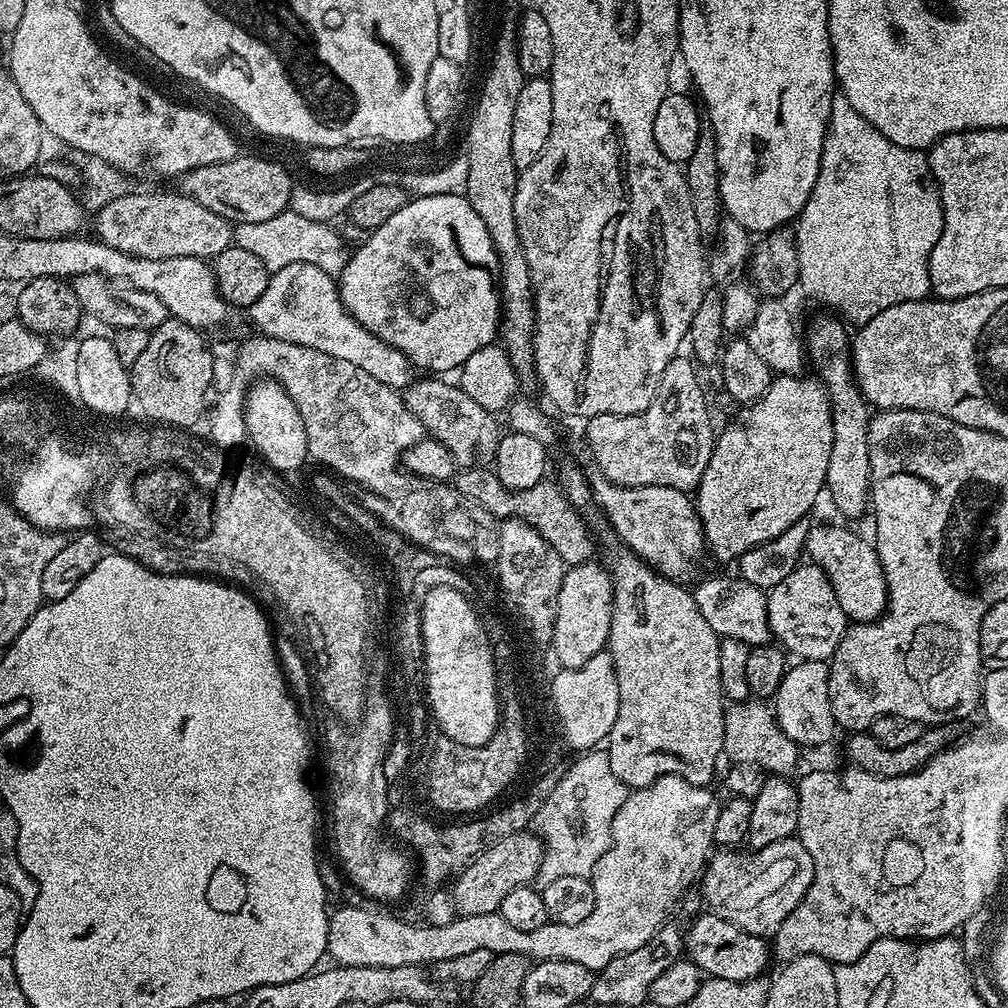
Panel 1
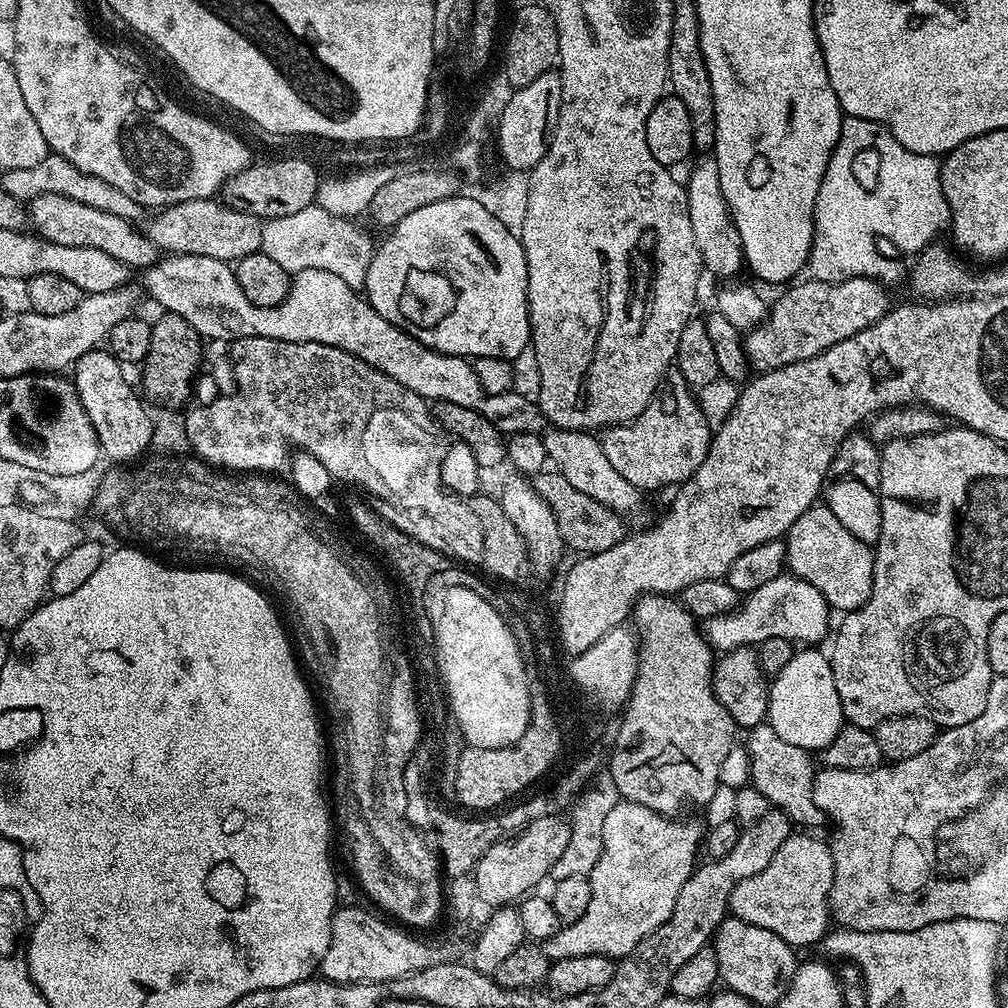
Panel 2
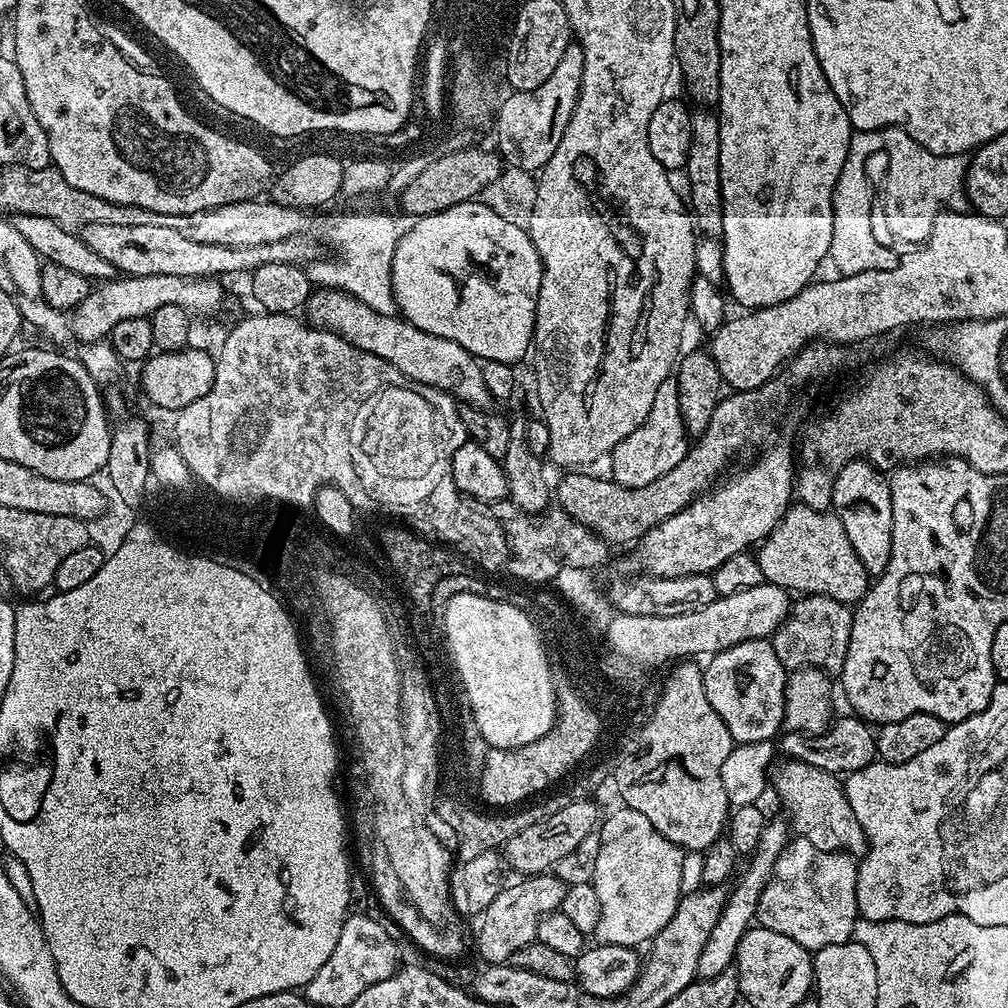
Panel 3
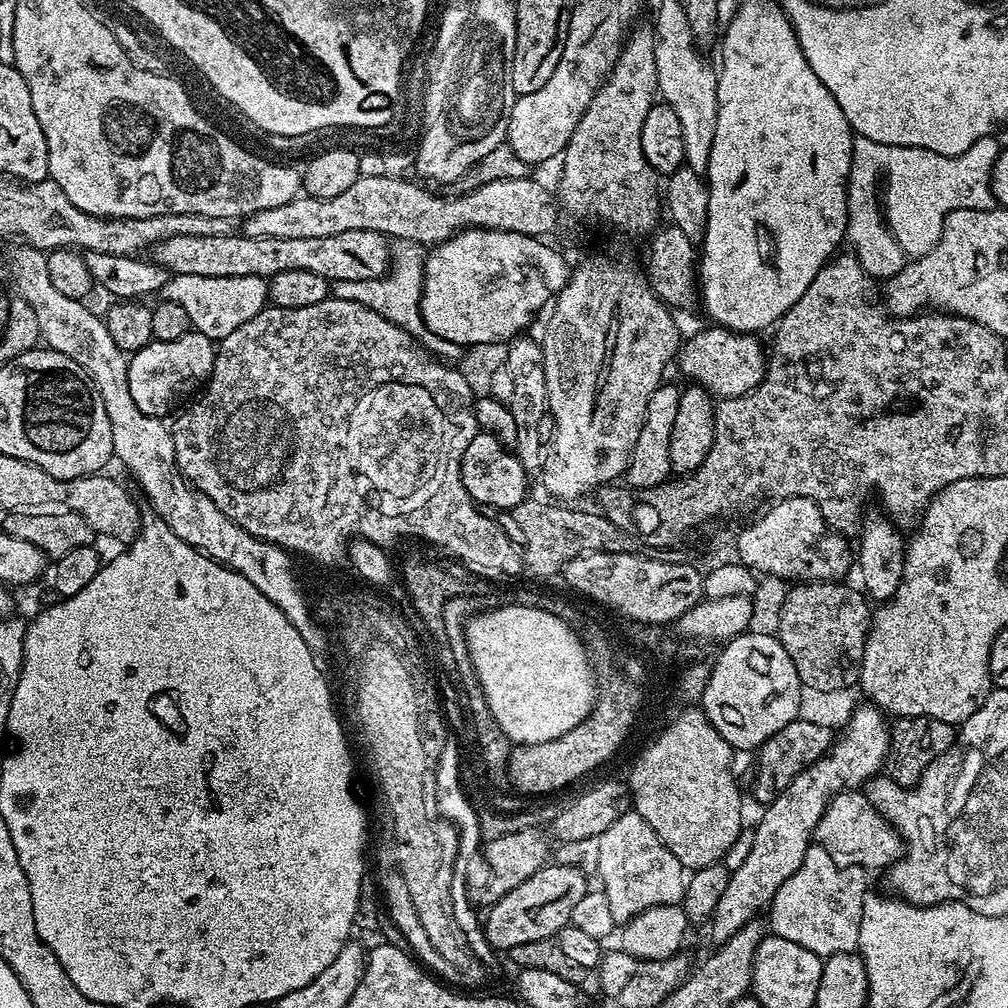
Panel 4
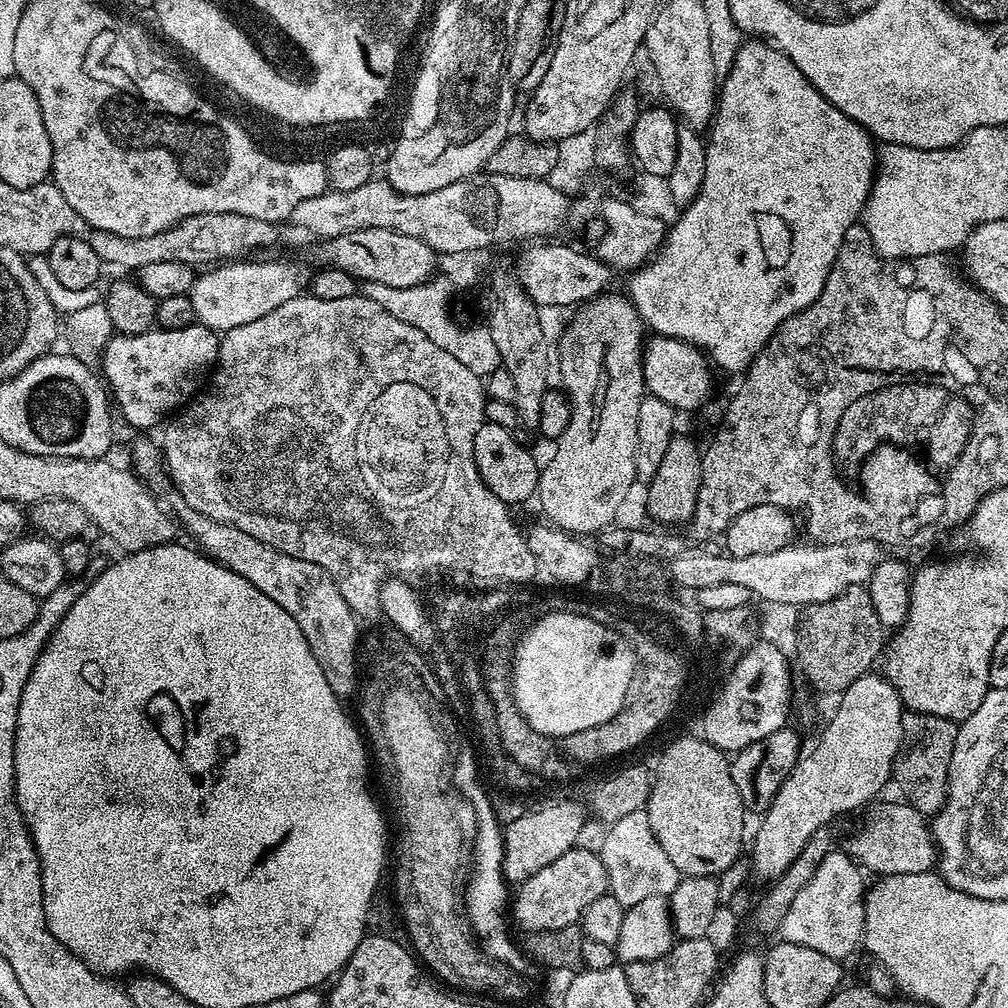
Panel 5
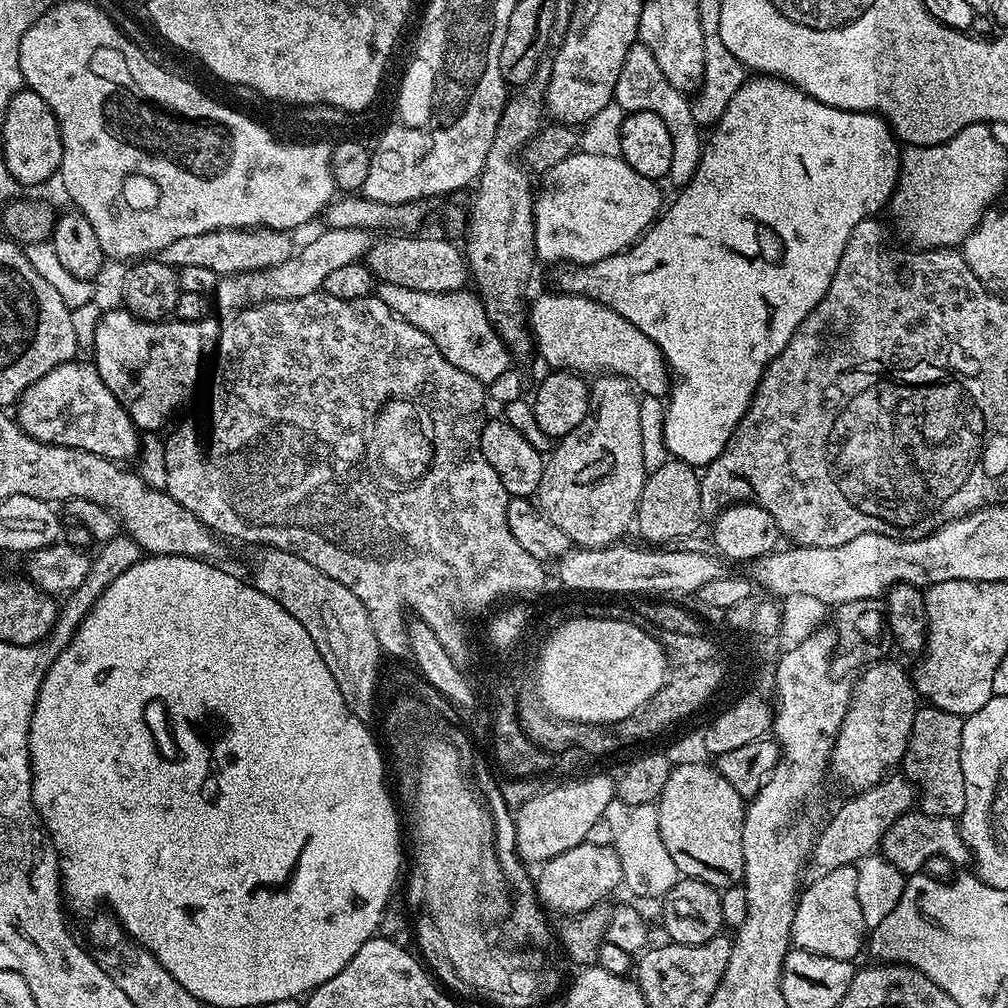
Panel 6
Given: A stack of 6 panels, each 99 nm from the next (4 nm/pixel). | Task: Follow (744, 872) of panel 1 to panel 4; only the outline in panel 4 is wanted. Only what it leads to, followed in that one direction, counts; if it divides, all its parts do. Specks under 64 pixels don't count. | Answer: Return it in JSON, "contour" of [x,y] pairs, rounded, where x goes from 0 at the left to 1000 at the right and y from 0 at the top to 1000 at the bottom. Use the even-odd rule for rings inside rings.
{"contour":[[[809,835],[803,837],[796,859],[792,859],[792,863],[784,867],[784,871],[780,871],[776,879],[772,879],[772,887],[768,887],[761,902],[760,909],[762,908],[762,913],[766,916],[765,928],[775,929],[784,935],[792,935],[792,938],[800,938],[800,942],[812,946],[814,950],[832,944],[849,944],[853,938],[851,923],[855,919],[855,895],[863,885],[861,869],[862,866],[851,859],[833,861],[827,855],[827,851],[823,851],[819,843],[815,843],[813,837]]]}

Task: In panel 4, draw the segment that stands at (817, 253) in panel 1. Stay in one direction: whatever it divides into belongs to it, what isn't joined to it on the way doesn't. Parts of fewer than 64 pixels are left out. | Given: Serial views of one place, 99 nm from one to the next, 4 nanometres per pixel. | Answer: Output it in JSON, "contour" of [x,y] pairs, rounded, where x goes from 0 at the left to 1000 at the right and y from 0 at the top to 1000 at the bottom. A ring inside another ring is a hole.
{"contour":[[[849,135],[845,141],[845,164],[841,174],[841,229],[840,241],[851,256],[855,268],[866,276],[880,276],[891,272],[899,256],[919,252],[933,238],[937,218],[946,208],[978,208],[989,205],[984,193],[984,166],[994,146],[988,135],[970,137],[962,149],[949,155],[927,153],[923,149],[887,145]]]}

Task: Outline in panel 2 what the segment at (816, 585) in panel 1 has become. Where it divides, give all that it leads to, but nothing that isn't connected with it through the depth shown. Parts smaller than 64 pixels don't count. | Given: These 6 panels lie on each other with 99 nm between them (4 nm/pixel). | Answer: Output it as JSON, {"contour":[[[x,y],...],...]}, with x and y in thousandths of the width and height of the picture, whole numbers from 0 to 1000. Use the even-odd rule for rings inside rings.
{"contour":[[[775,569],[768,577],[760,577],[760,581],[752,581],[752,585],[741,588],[726,606],[701,615],[696,626],[702,638],[714,649],[728,643],[753,641],[766,633],[780,634],[790,641],[810,641],[817,630],[822,630],[821,610],[823,604],[819,593],[804,581],[804,577],[785,569]]]}

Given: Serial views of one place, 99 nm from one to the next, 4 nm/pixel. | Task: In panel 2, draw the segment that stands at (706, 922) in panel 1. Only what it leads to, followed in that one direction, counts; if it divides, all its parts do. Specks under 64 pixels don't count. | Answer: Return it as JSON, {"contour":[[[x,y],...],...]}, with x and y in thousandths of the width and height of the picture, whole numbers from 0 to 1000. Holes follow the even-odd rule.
{"contour":[[[721,908],[710,920],[710,928],[704,939],[712,950],[712,962],[717,979],[724,984],[736,986],[751,998],[769,998],[780,986],[792,959],[791,941],[781,937],[772,927],[756,923],[744,915],[736,915],[731,909]]]}

